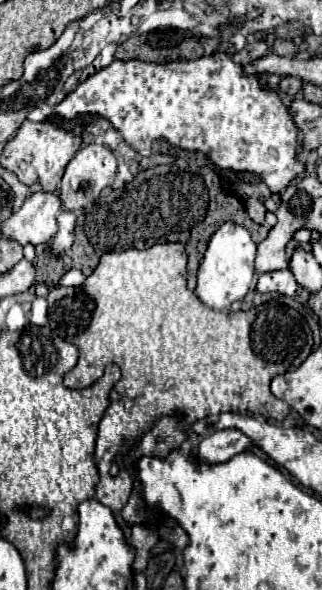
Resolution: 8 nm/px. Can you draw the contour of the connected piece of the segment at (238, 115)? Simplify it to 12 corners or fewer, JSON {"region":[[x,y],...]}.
{"region":[[226,53],[116,59],[54,107],[258,173],[306,171],[276,91]]}

